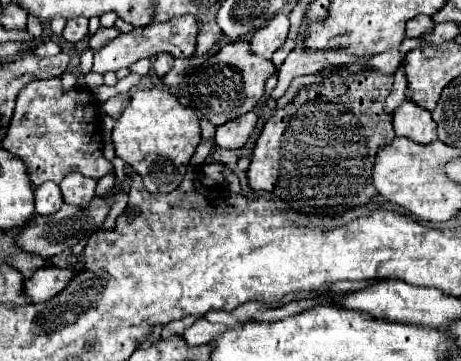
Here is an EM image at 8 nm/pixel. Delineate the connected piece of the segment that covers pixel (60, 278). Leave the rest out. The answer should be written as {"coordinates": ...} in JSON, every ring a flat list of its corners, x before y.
{"coordinates":[[40,268,32,274,30,280,24,282,24,292,32,302,48,302,68,286,74,274,76,270,68,268]]}

